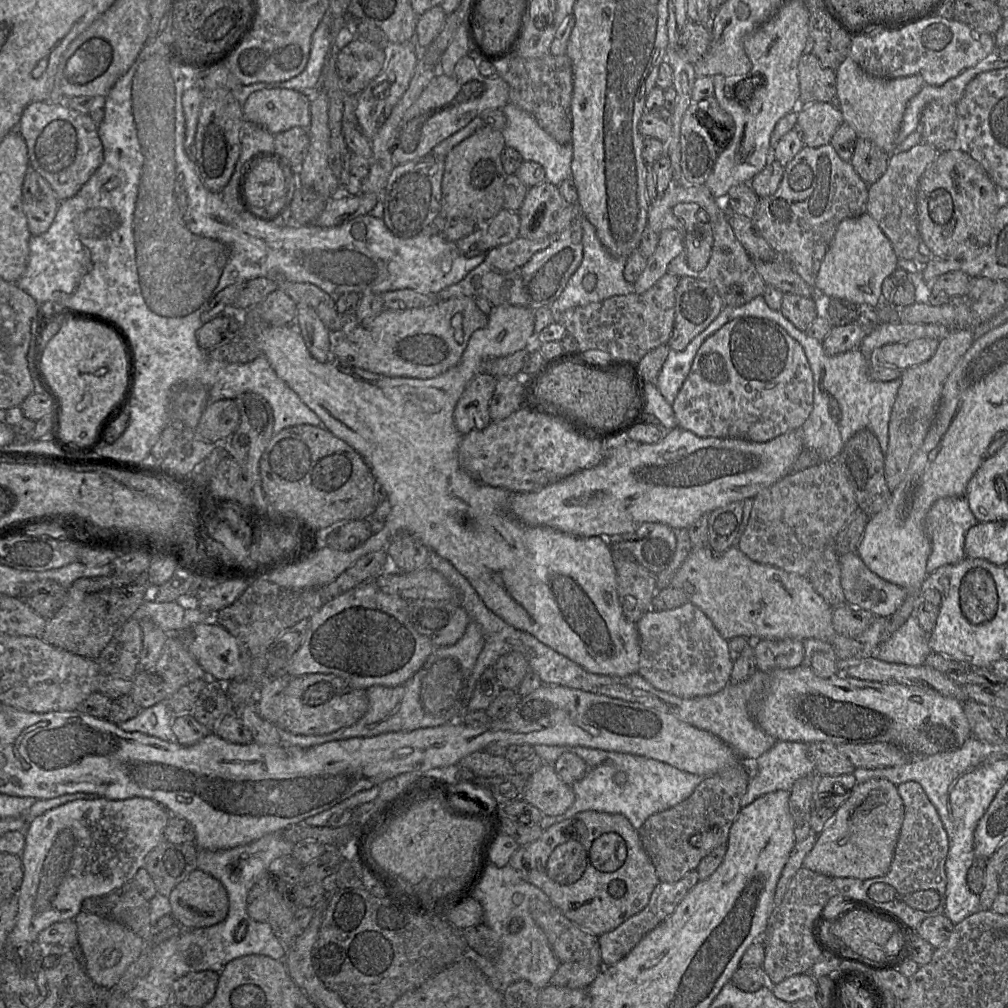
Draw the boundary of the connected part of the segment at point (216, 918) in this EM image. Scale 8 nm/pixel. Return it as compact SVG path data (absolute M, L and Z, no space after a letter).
M196 869L171 892L172 916L183 928L199 929L223 922L229 913L229 897L224 885L212 875Z

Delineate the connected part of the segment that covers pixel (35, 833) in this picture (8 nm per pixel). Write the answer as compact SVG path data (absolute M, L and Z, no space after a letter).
M132 797L123 800L97 798L93 800L75 800L51 809L30 821L25 832L25 846L20 854L23 864L23 880L18 890L18 914L16 924L8 936L8 947L19 947L26 943L35 942L39 933L50 925L65 920L73 920L82 911L85 899L107 895L133 881L136 873L143 868L147 854L164 840L164 830L171 817L169 811L158 802L144 797Z

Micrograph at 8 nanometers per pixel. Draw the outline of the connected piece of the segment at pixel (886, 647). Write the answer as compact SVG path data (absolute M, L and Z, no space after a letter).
M911 614L906 622L893 633L877 651L881 661L908 666L924 664L932 651L928 634L922 630L915 615Z

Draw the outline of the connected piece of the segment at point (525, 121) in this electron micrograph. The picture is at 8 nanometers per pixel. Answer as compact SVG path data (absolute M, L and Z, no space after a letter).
M507 103L501 110L506 117L506 125L501 130L506 146L517 150L523 160L540 164L544 168L546 182L558 187L565 179L571 178L572 143L559 144L539 126L531 114L511 103Z

